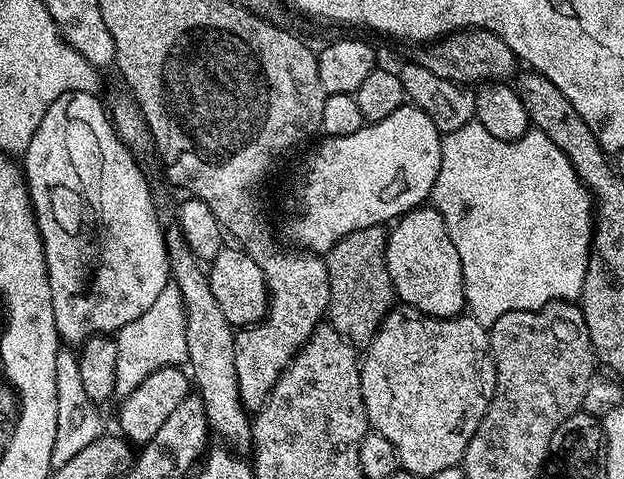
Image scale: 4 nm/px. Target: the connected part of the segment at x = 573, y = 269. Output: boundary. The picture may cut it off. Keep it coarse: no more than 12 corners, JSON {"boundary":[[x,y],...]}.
{"boundary":[[529,129],[442,136],[430,202],[491,328],[583,292],[593,196]]}

